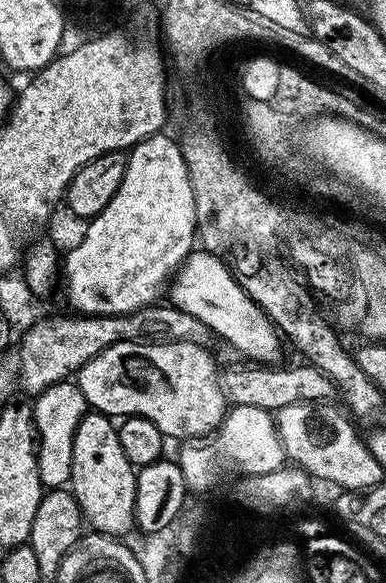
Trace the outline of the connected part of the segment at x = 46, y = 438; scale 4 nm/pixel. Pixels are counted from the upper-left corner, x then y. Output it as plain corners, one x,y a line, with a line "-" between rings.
76,382
53,383
36,396
33,403
33,425
37,429
37,460
39,477
49,489
61,489
71,477
71,449
75,441
75,429
87,414
87,404

